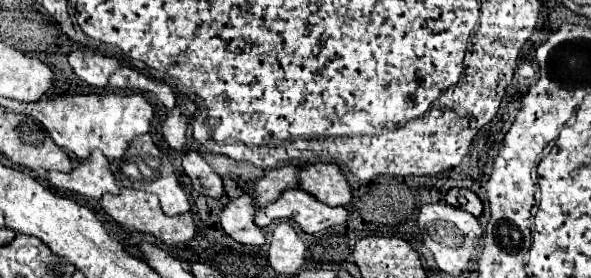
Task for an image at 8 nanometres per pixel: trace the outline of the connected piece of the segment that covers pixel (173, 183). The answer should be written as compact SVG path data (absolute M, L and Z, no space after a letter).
M146 133L142 137L136 137L130 143L130 149L126 151L126 155L118 161L112 163L112 171L116 181L122 187L132 187L132 189L142 189L148 193L156 193L162 205L162 211L166 215L180 215L180 213L188 213L190 211L190 201L188 195L184 193L184 189L178 183L178 177L174 173L174 167L170 163L170 159L166 157L166 153L154 143L152 135Z

